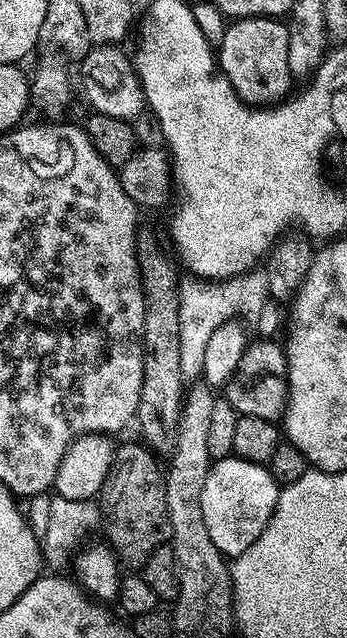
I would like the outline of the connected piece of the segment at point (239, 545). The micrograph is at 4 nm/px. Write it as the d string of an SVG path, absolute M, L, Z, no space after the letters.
M239 460L213 461L208 469L208 483L202 484L202 520L208 526L210 540L214 540L225 559L242 556L242 552L258 540L276 507L280 492L281 487L266 468Z

